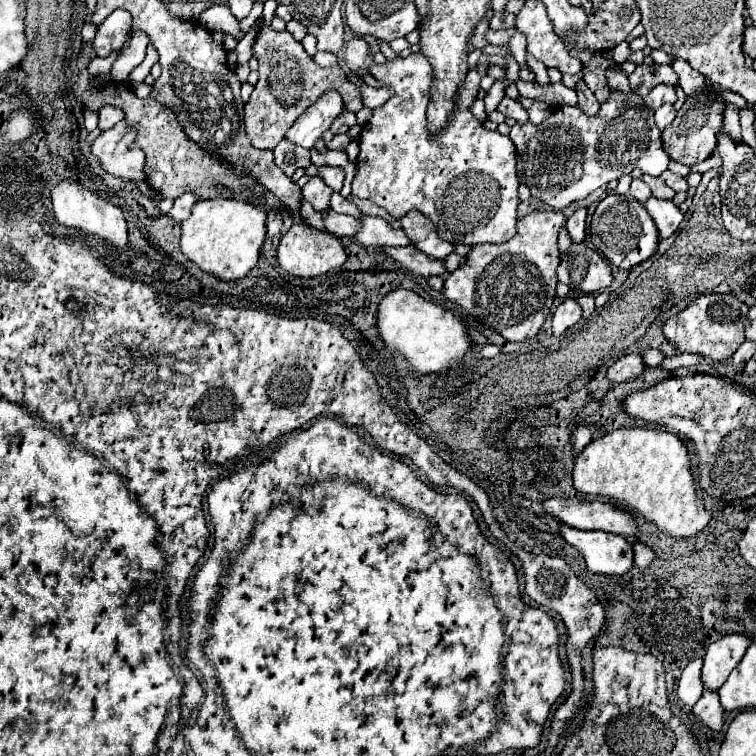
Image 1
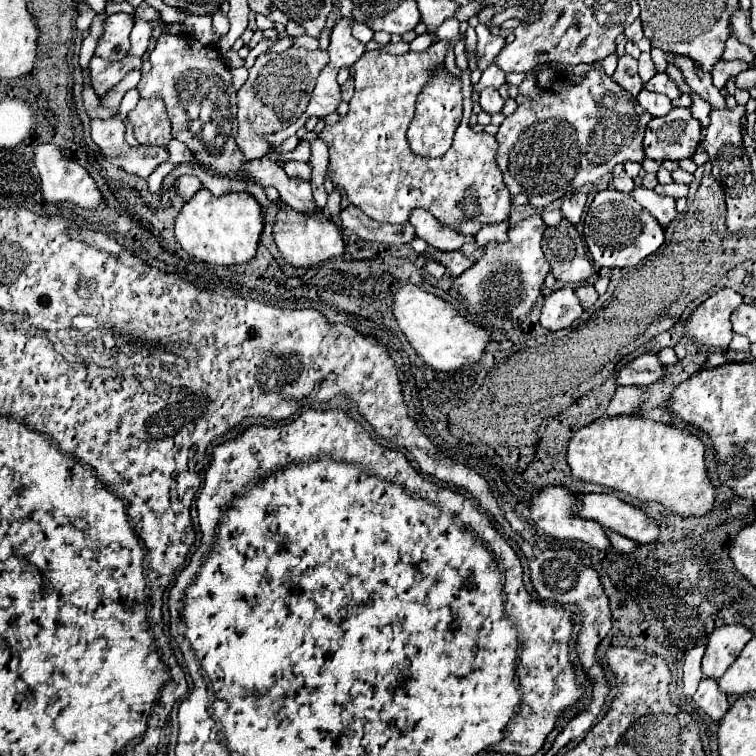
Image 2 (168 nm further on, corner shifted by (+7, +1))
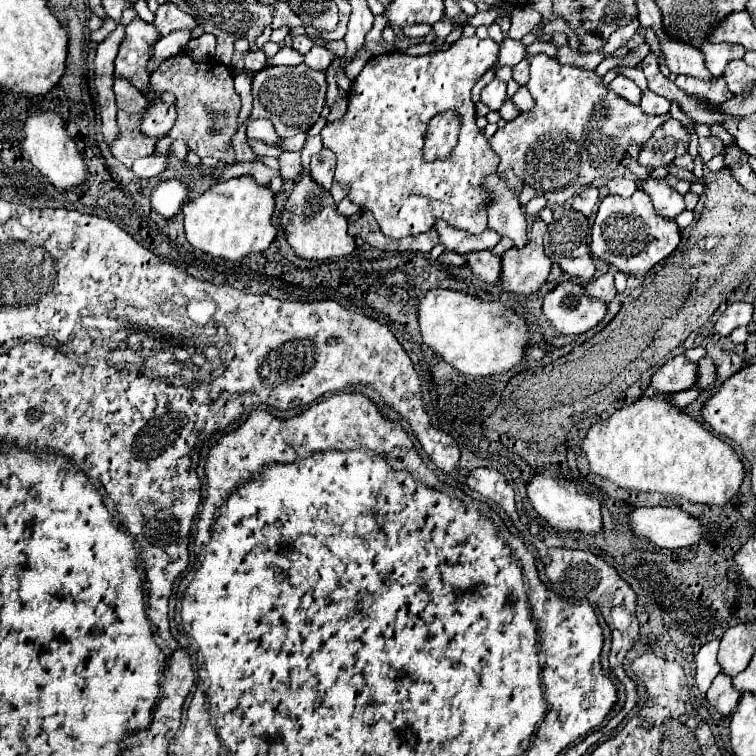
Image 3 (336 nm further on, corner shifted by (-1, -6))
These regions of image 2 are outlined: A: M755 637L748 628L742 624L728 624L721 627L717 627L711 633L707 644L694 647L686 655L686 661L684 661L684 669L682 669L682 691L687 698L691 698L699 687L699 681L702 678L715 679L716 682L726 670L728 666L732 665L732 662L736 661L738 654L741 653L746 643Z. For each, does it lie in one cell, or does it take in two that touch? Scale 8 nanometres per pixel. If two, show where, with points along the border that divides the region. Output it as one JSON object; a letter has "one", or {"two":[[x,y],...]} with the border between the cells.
{"A":{"two":[[705,645],[700,662],[703,677]]}}

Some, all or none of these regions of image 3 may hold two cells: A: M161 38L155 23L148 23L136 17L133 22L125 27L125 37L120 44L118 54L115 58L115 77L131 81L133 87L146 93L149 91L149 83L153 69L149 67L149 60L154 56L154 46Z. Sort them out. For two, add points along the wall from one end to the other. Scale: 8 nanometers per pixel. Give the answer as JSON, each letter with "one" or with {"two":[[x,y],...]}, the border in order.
{"A":"one"}

